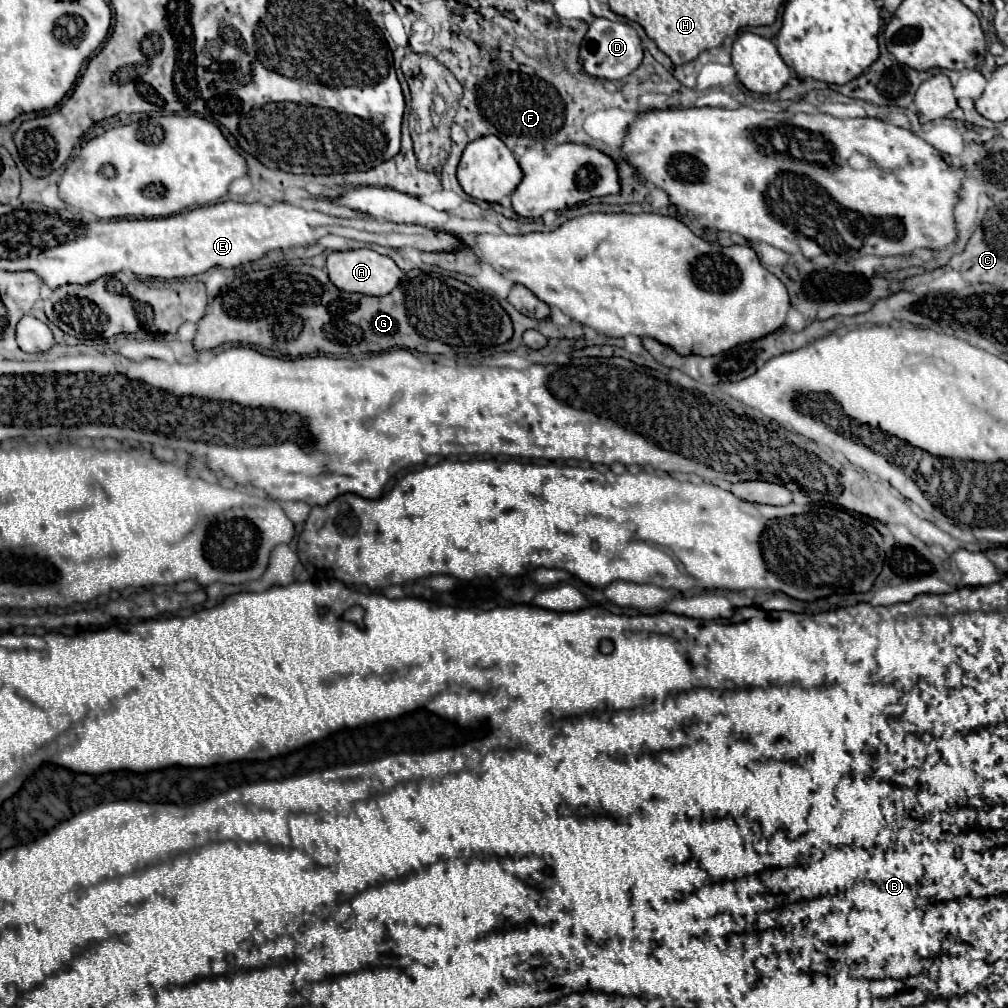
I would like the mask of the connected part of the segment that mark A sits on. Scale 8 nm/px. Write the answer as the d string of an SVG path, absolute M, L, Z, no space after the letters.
M347 249L335 251L327 257L327 271L331 283L347 293L365 293L365 295L387 295L406 279L406 274L395 265L391 257L379 255L373 249Z

